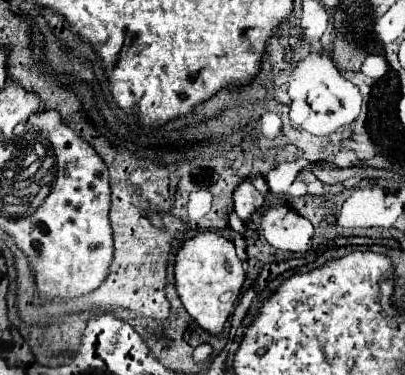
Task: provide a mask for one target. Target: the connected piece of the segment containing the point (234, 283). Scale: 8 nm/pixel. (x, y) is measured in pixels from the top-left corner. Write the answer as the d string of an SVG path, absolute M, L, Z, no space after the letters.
M202 232L186 240L176 254L176 290L186 312L210 334L220 334L234 312L242 284L246 280L234 244L216 232Z

